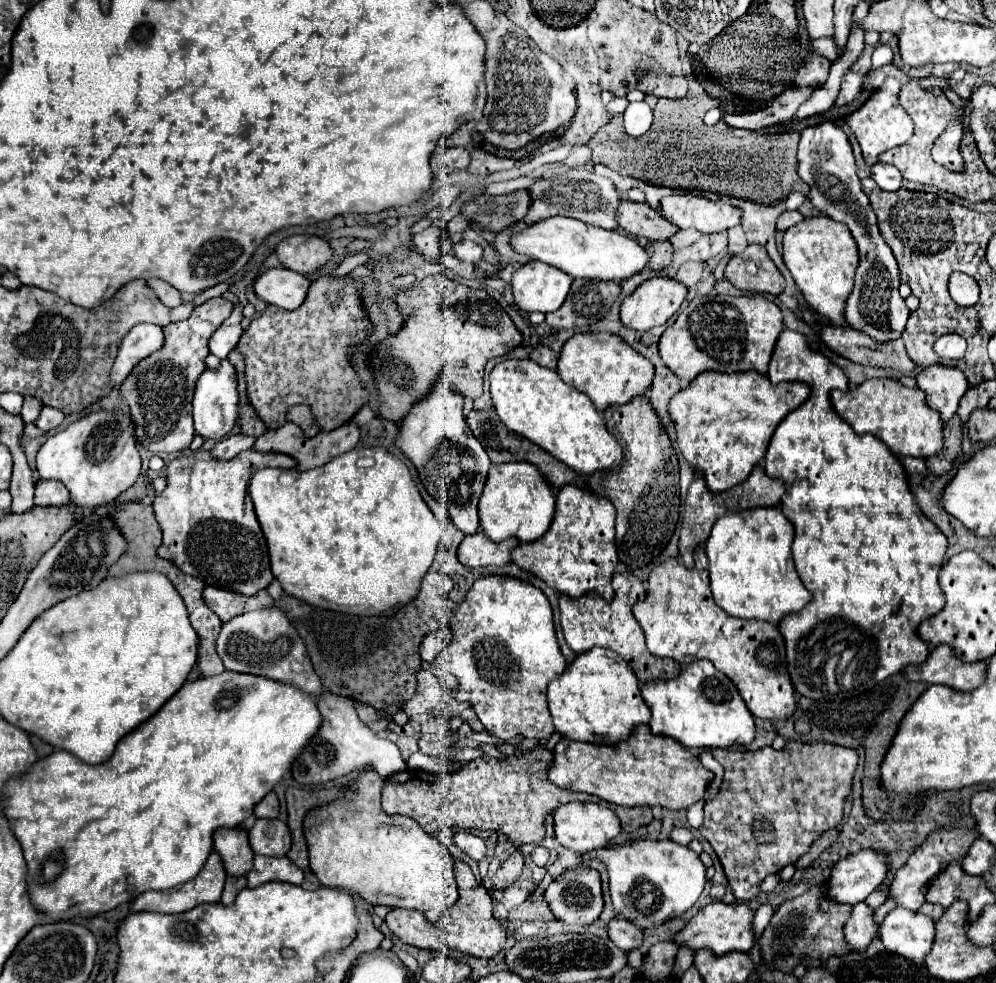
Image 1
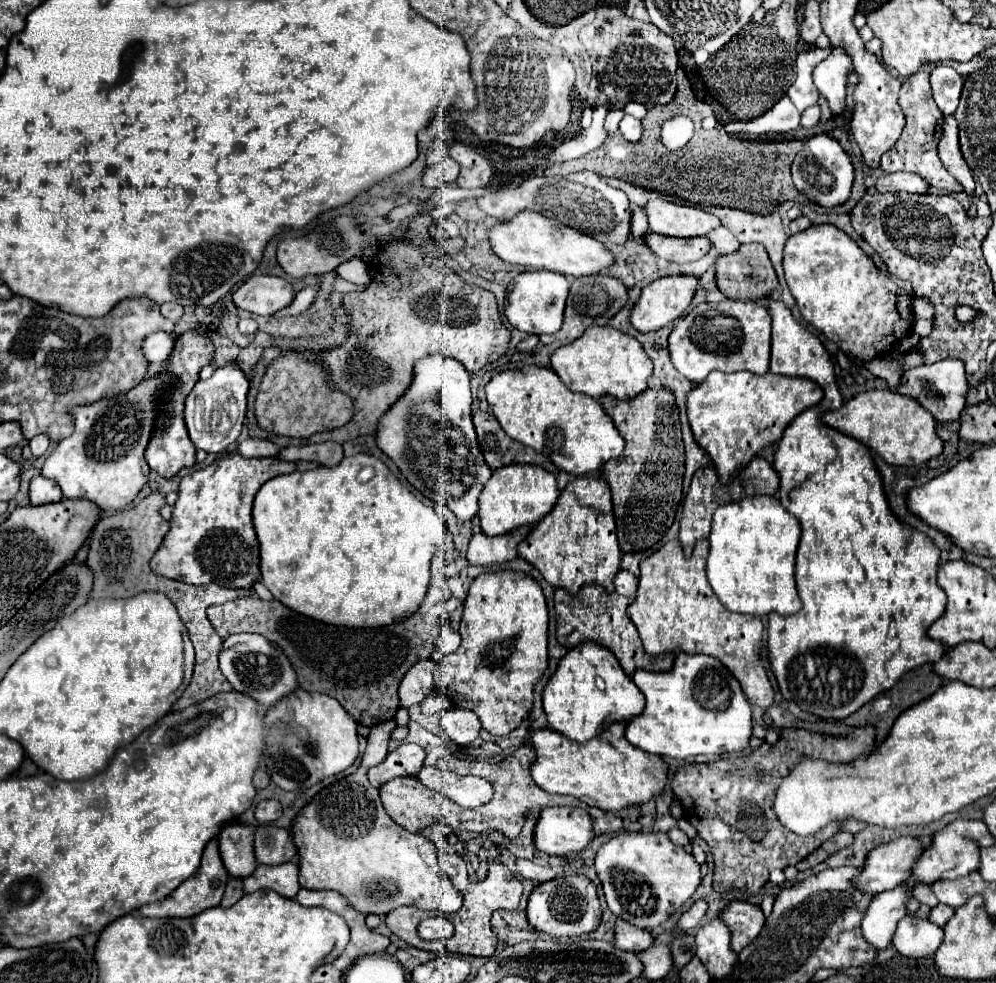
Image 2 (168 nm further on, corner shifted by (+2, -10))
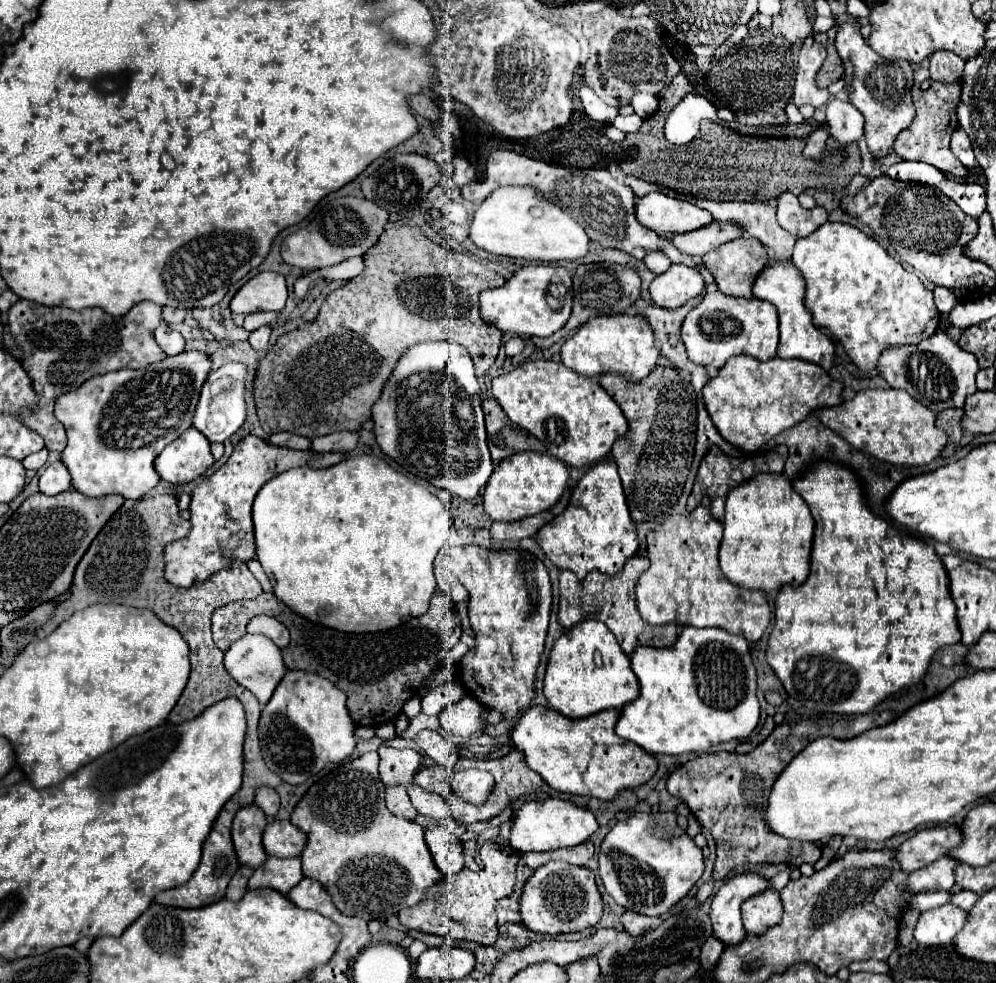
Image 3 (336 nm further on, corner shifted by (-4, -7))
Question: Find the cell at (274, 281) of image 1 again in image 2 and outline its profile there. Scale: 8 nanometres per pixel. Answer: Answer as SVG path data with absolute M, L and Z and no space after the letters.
M251 276L235 294L233 304L241 310L271 316L293 302L293 286L277 276Z

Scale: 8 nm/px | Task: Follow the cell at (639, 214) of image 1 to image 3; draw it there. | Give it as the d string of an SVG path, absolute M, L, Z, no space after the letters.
M713 221L709 227L701 227L701 231L691 231L683 235L673 235L673 245L687 255L699 255L703 257L705 253L721 247L727 241L733 241L741 237L741 229L727 225L727 223L717 223Z

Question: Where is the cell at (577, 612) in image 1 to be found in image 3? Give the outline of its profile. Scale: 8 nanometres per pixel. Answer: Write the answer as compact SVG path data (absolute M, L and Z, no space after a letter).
M631 557L619 575L609 577L599 571L591 571L583 581L579 581L571 571L561 571L561 601L559 601L559 623L563 629L571 629L573 625L581 623L583 619L597 619L603 621L609 631L617 637L625 655L631 655L639 645L653 645L653 647L671 647L677 641L679 627L665 625L665 627L651 627L639 617L635 607L635 583L647 571L649 559L647 557Z

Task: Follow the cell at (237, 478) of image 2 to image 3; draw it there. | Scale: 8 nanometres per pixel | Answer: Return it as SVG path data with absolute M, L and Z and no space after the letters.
M255 435L241 439L225 465L221 465L211 477L205 477L191 493L189 513L191 531L187 537L169 543L163 551L165 559L165 579L177 587L191 587L203 583L221 569L229 569L233 561L247 563L255 559L255 533L251 521L251 507L259 489L279 473L293 467L309 467L311 461L321 461L321 457L331 457L329 465L335 465L345 455L317 455L313 451L293 451L283 447L273 447Z

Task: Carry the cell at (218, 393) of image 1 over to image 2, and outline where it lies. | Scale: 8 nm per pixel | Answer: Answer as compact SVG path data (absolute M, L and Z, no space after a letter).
M229 362L221 368L215 368L209 380L199 380L195 384L195 388L185 400L183 418L189 430L189 438L199 450L223 452L239 438L247 408L247 390L249 380L237 362Z

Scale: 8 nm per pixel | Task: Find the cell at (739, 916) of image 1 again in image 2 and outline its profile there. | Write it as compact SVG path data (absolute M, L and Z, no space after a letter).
M733 900L721 914L731 928L733 934L731 946L735 952L741 952L747 944L751 944L765 924L761 906L745 900Z

